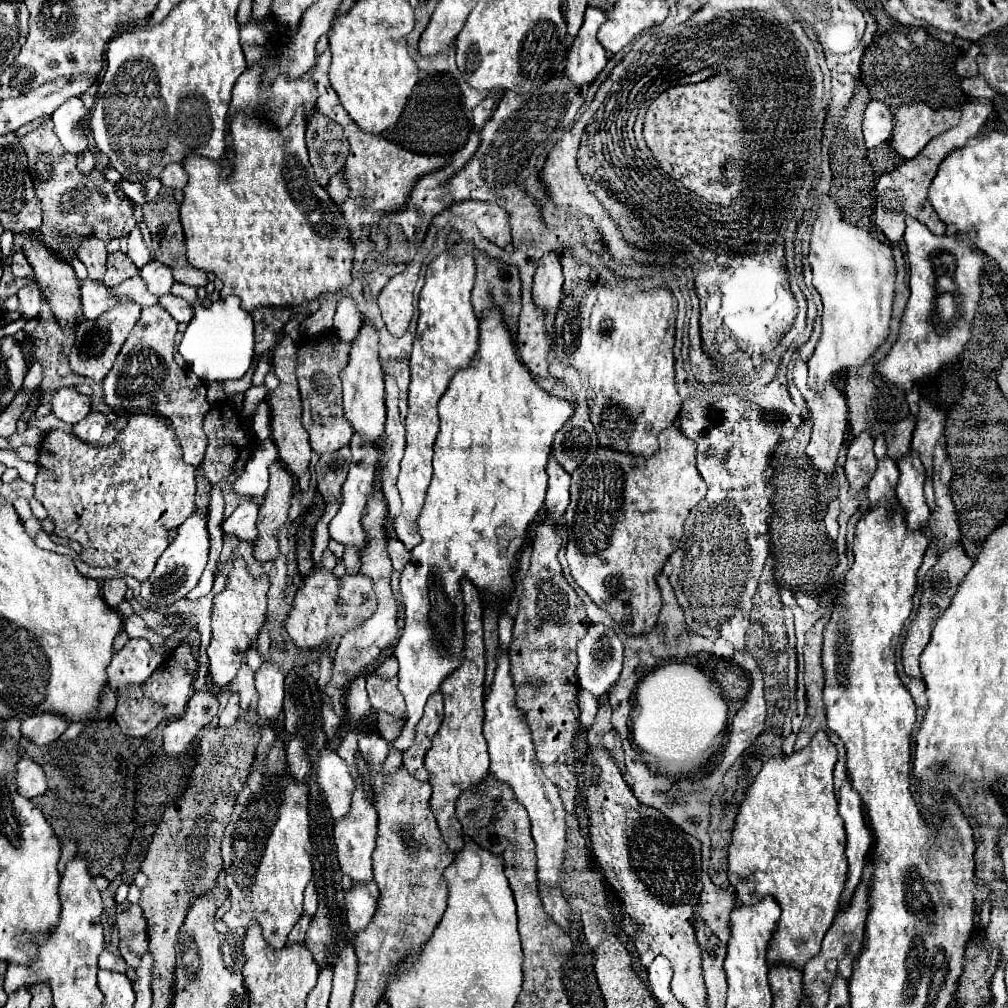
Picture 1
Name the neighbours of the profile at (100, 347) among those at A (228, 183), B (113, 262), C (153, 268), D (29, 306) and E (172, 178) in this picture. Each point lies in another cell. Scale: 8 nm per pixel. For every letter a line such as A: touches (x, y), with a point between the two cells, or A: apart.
A: apart
B: apart
C: apart
D: apart
E: apart

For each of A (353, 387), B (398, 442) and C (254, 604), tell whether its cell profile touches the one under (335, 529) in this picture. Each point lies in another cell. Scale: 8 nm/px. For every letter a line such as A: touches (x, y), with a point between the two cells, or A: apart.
A: touches (365, 438)
B: touches (381, 452)
C: apart

